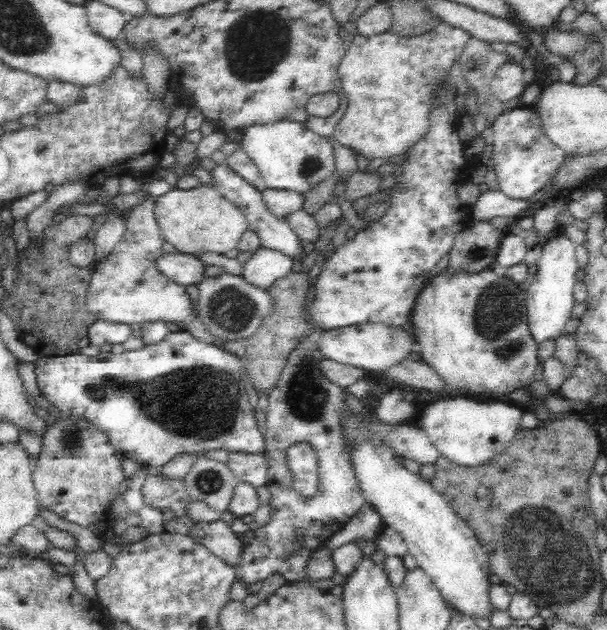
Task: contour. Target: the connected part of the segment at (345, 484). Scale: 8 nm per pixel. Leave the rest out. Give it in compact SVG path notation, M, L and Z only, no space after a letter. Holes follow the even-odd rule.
M316 336L300 337L289 352L277 385L268 395L267 434L264 439L265 449L263 453L269 467L268 481L265 487L271 492L269 504L271 504L273 517L267 525L255 530L254 543L245 545L239 565L235 569L236 579L243 581L247 586L255 581L263 581L273 571L279 572L289 582L305 578L303 568L309 555L323 547L333 532L341 531L366 502L352 461L352 445L350 445L350 439L346 435L346 422L348 421L346 418L350 415L350 410L347 409L345 396L349 391L333 383L323 374L321 363L325 358L325 354L319 348ZM299 443L309 443L318 456L318 491L310 498L299 495L291 485L286 452Z

